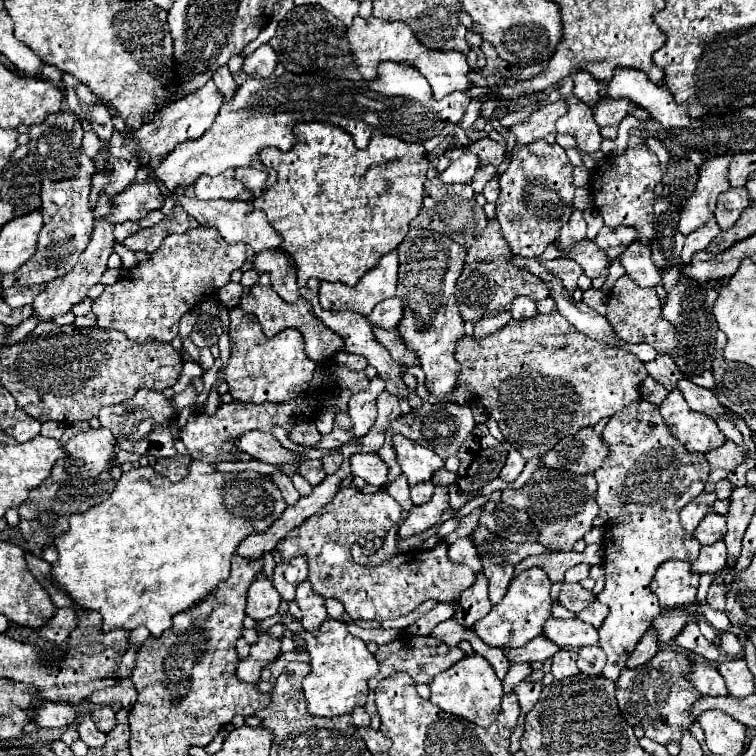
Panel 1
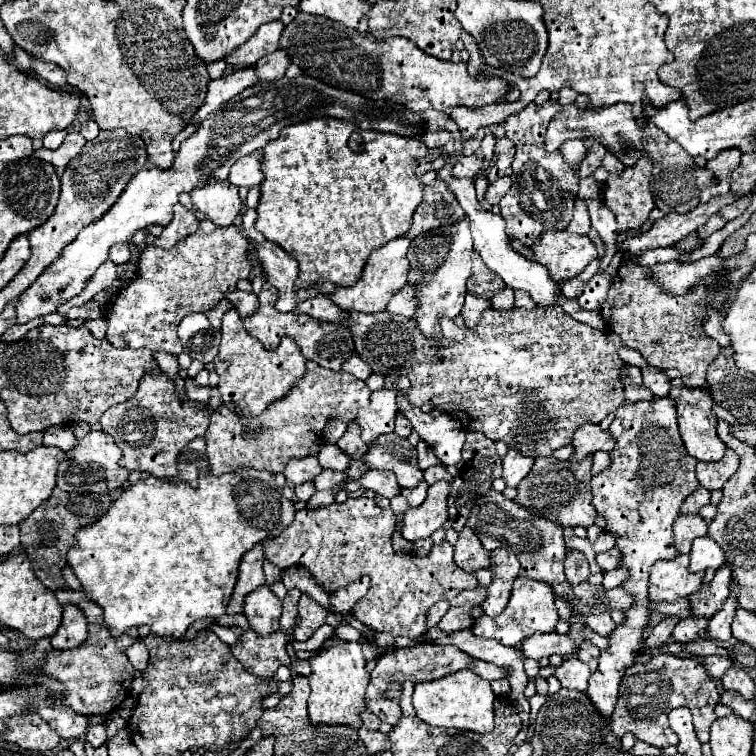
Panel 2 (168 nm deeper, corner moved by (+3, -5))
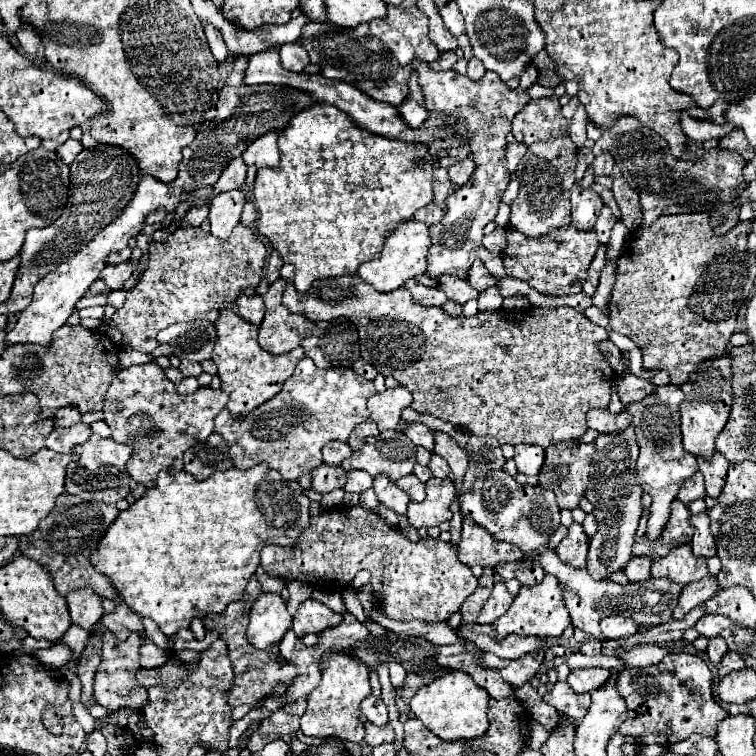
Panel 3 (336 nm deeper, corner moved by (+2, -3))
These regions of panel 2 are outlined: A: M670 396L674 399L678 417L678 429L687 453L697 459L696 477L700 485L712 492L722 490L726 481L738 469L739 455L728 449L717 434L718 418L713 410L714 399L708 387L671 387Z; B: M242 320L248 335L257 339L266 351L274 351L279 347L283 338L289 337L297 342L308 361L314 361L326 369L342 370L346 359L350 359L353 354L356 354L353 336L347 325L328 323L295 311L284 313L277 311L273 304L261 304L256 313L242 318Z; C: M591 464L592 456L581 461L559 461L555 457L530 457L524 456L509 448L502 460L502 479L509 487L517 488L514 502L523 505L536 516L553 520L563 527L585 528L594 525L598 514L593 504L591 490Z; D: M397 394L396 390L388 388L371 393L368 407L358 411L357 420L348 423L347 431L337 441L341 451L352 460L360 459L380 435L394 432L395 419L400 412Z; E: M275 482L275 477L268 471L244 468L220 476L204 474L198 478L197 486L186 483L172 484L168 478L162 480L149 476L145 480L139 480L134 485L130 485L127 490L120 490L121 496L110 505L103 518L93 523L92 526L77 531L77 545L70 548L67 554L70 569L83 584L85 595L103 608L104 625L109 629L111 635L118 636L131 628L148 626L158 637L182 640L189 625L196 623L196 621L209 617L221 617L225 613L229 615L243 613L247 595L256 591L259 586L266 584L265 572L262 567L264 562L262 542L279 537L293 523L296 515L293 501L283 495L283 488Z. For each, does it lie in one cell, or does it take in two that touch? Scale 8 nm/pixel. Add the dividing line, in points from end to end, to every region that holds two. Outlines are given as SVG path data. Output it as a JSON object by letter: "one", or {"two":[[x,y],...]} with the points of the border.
{"A":{"two":[[727,448],[717,460],[698,462]]},"B":"one","C":{"two":[[535,458],[528,473],[518,483],[517,487]]},"D":{"two":[[356,421],[361,430],[360,438],[368,446]]},"E":{"two":[[261,544],[258,543],[240,559],[235,586],[225,607],[226,612]]}}

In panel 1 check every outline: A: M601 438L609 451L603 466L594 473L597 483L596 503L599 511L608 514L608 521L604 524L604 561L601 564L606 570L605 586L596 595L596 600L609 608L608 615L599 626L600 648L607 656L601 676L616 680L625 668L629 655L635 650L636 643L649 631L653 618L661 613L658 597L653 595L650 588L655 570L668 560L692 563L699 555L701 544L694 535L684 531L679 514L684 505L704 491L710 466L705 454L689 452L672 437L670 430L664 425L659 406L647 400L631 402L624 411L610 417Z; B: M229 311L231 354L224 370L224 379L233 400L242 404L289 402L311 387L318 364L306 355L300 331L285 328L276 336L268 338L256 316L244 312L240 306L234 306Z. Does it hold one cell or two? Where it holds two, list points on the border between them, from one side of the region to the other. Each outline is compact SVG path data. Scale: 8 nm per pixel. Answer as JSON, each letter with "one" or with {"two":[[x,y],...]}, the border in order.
{"A":"one","B":"one"}

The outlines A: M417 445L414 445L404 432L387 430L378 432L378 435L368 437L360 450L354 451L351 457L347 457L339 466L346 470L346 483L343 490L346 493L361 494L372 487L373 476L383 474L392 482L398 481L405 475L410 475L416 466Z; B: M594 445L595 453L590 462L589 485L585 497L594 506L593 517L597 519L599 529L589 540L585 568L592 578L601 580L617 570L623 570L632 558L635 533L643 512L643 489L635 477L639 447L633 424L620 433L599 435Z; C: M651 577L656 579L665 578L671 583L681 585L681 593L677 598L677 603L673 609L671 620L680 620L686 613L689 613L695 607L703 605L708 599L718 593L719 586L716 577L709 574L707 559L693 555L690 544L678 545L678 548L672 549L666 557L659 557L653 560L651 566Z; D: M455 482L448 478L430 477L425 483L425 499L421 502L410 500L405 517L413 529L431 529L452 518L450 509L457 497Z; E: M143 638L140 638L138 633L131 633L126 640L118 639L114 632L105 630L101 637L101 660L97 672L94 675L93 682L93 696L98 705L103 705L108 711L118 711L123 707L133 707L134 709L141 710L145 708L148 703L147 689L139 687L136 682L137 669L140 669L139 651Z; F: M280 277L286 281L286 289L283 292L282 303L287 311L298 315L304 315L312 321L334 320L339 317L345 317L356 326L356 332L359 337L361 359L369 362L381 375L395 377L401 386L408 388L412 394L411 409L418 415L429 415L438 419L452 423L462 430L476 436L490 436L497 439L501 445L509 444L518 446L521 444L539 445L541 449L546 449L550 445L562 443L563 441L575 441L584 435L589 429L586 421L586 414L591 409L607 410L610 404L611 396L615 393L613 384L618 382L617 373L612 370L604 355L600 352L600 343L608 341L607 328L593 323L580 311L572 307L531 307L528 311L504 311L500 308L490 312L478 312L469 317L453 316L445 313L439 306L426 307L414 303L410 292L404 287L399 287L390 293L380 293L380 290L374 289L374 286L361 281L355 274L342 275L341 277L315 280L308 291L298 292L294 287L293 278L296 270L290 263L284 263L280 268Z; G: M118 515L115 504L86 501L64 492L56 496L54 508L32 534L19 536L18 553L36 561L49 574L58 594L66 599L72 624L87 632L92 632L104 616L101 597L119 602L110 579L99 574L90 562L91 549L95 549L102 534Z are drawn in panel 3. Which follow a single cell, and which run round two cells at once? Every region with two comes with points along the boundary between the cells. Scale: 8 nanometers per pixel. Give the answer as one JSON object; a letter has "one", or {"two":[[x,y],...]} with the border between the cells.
{"A":{"two":[[346,471],[360,469],[365,470],[372,476]]},"B":"one","C":{"two":[[708,573],[706,576],[693,580],[681,588]]},"D":"one","E":"one","F":"one","G":{"two":[[101,596],[91,588],[86,587],[72,590],[64,597]]}}

